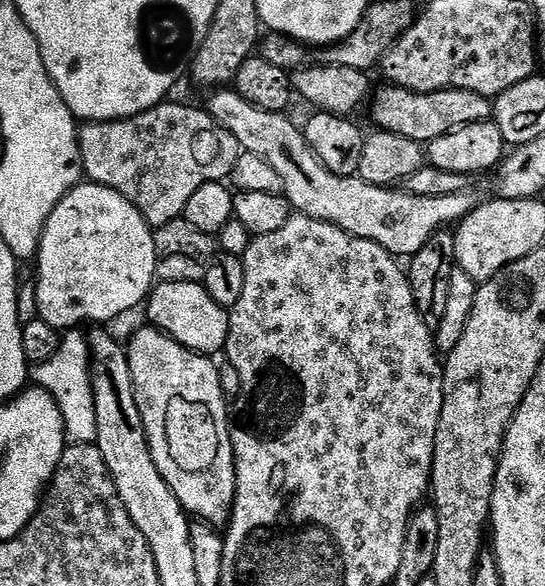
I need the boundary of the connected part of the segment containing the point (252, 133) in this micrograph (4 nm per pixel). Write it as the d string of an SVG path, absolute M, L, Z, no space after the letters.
M213 90L208 95L210 96L207 111L215 118L215 122L231 130L231 134L235 134L244 151L267 158L267 162L278 172L279 178L283 178L283 194L289 199L289 207L294 213L315 218L319 222L331 222L339 226L339 230L347 230L347 234L355 234L359 238L367 238L367 242L375 242L383 246L383 250L387 250L392 256L398 258L417 256L419 250L427 246L427 242L436 232L443 232L450 226L460 224L463 218L467 218L467 214L477 209L479 197L473 193L473 190L466 190L459 194L443 194L443 198L419 198L419 194L411 194L393 186L380 188L368 184L360 175L331 174L331 170L327 170L327 166L323 166L323 162L315 158L311 146L307 146L304 131L298 125L296 128L288 120L290 118L288 115L259 110L251 106L251 102L247 102L247 98L243 98L236 90Z

